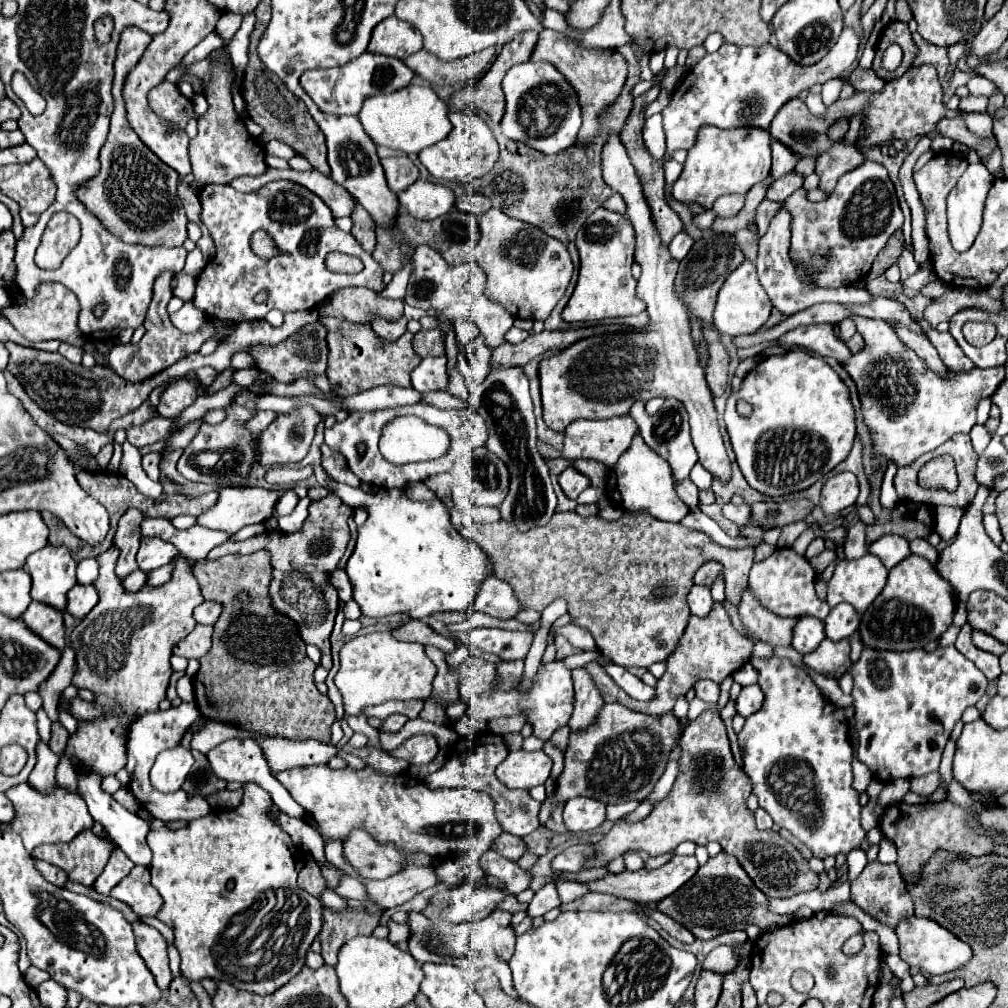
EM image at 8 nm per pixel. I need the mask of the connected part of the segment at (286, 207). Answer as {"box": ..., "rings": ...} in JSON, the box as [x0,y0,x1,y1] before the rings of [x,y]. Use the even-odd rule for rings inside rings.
{"box":[193,180,385,322],"rings":[[[277,180],[251,194],[233,192],[227,184],[211,184],[199,192],[199,200],[203,206],[201,220],[207,226],[217,252],[197,278],[193,304],[211,318],[243,322],[261,320],[271,308],[277,308],[283,314],[311,310],[325,300],[325,296],[345,286],[367,286],[377,294],[385,290],[383,268],[351,234],[337,228],[329,206],[301,184]],[[257,230],[265,230],[271,236],[279,248],[277,256],[263,260],[251,250],[251,236]],[[335,250],[361,258],[365,264],[363,272],[342,274],[327,270],[325,258]],[[263,288],[269,290],[269,298],[263,304],[255,304],[253,298]]]}

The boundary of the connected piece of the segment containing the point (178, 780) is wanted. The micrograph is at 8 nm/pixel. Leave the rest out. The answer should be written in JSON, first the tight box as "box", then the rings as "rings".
{"box":[151,744,193,792],"rings":[[[181,744],[157,756],[151,768],[151,786],[159,792],[177,792],[193,766],[193,756]]]}

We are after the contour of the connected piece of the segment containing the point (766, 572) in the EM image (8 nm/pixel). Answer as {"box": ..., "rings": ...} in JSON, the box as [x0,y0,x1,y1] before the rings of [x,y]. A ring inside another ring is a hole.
{"box":[749,548,831,620],"rings":[[[777,548],[771,556],[753,564],[749,574],[749,590],[763,608],[769,608],[777,616],[815,616],[825,620],[831,608],[827,602],[821,602],[817,598],[815,578],[815,570],[803,556],[791,548]]]}

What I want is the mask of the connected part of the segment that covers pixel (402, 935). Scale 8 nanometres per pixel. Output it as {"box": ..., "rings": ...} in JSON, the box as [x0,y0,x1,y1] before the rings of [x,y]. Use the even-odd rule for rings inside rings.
{"box":[389,922,411,944],"rings":[[[389,922],[389,940],[393,944],[399,944],[399,942],[407,942],[409,936],[411,936],[411,928],[407,924],[397,924],[397,922]]]}

